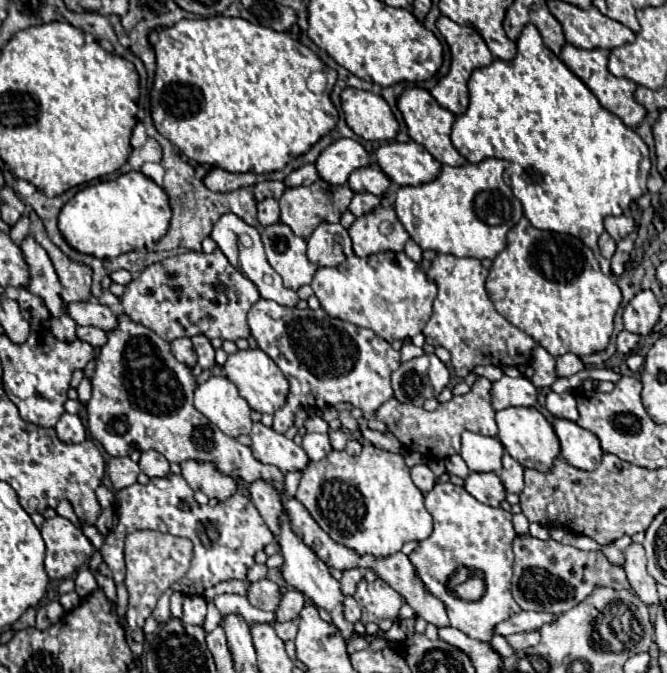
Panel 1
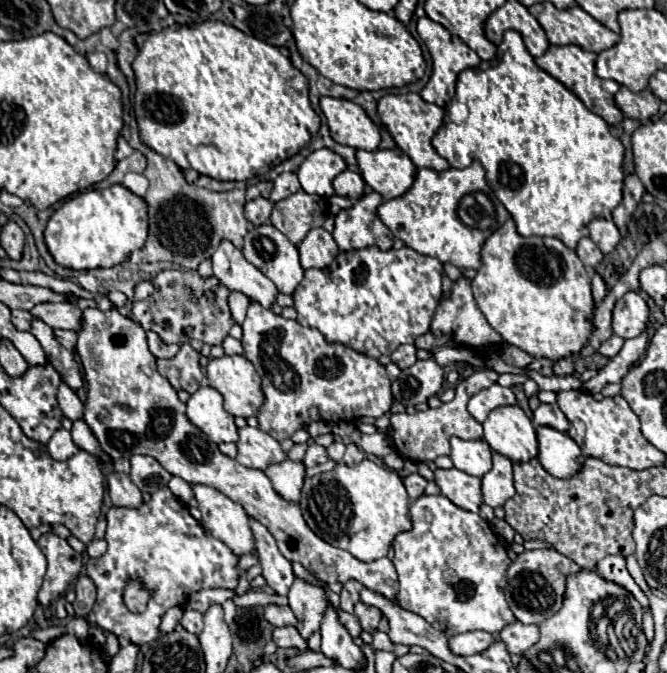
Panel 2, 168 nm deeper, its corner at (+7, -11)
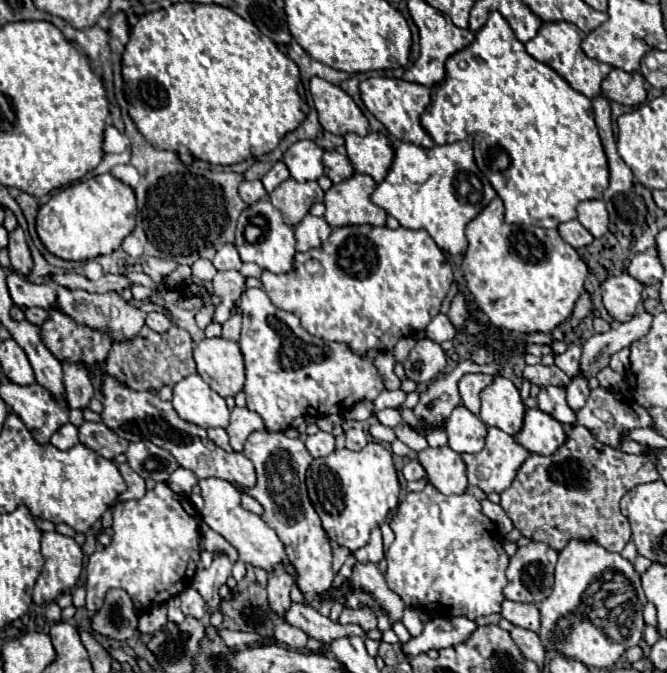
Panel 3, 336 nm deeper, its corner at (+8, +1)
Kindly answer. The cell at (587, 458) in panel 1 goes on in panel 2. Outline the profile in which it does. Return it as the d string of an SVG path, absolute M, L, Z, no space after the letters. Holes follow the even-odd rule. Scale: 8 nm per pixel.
M538 426L538 460L556 478L570 478L582 470L584 454L566 432L550 426Z

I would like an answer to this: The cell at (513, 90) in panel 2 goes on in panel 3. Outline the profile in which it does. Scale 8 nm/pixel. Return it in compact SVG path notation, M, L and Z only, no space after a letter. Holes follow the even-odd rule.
M499 12L489 14L485 26L477 32L475 40L467 48L463 48L463 50L459 50L459 52L455 52L447 58L445 78L435 86L435 96L433 96L431 104L425 108L425 112L421 114L421 126L429 132L429 136L435 140L435 144L451 144L451 142L457 142L457 140L465 140L467 136L473 138L475 162L481 168L481 172L487 176L487 180L493 184L493 190L497 192L497 196L503 200L505 220L509 224L533 224L533 226L541 226L541 228L557 228L561 222L577 218L575 208L577 208L579 202L599 198L603 194L603 190L609 186L607 156L603 152L603 144L601 144L601 138L597 134L591 100L587 96L583 96L581 92L573 90L553 68L549 68L547 64L537 62L533 56L529 56L525 52L525 46L513 36L513 30L509 28L507 20Z

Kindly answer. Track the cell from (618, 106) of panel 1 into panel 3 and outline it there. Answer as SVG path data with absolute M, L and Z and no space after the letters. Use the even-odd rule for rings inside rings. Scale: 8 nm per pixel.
M543 22L537 36L533 40L525 42L525 48L535 60L551 66L557 74L561 74L569 82L571 88L585 94L587 98L593 98L593 96L601 94L601 82L611 72L611 66L603 64L599 60L587 58L585 52L581 50L583 38L585 38L585 32L579 30L571 22Z

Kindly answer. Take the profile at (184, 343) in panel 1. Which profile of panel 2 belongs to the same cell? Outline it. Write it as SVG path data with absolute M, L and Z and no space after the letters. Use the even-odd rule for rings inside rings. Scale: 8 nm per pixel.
M148 332L148 344L150 344L150 352L156 358L174 358L178 354L178 344L162 344L156 332Z

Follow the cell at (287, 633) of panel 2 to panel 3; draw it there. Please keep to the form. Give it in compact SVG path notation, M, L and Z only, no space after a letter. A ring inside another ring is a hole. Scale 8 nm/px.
M281 622L281 624L275 626L275 638L277 638L279 642L287 644L287 646L293 648L293 650L305 648L305 644L307 644L307 640L309 640L303 630L299 630L299 628L295 628L295 626L287 624L287 622Z

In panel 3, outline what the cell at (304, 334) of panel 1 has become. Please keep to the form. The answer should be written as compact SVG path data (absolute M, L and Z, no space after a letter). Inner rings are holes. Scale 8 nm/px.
M249 288L241 296L239 310L243 314L243 328L239 338L239 348L245 358L243 392L247 394L247 408L263 418L267 430L283 432L299 416L321 418L329 414L343 414L355 402L365 398L375 400L385 390L383 380L379 378L377 368L369 358L353 354L343 342L325 342L317 336L311 336L305 328L301 328L297 316L273 306L269 296L261 288Z

